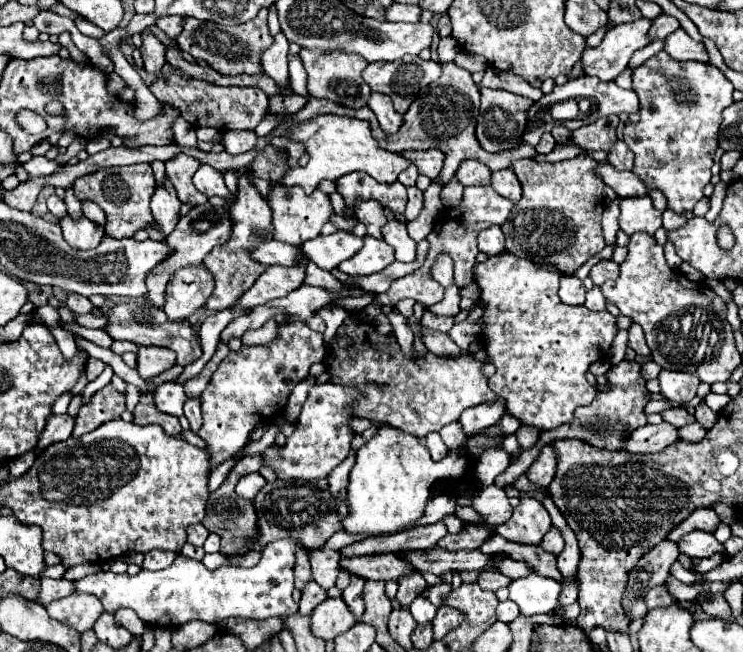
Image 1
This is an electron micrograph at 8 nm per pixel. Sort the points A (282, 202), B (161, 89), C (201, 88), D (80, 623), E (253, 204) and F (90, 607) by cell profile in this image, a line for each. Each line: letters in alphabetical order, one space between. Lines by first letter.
A
B C
D F
E

